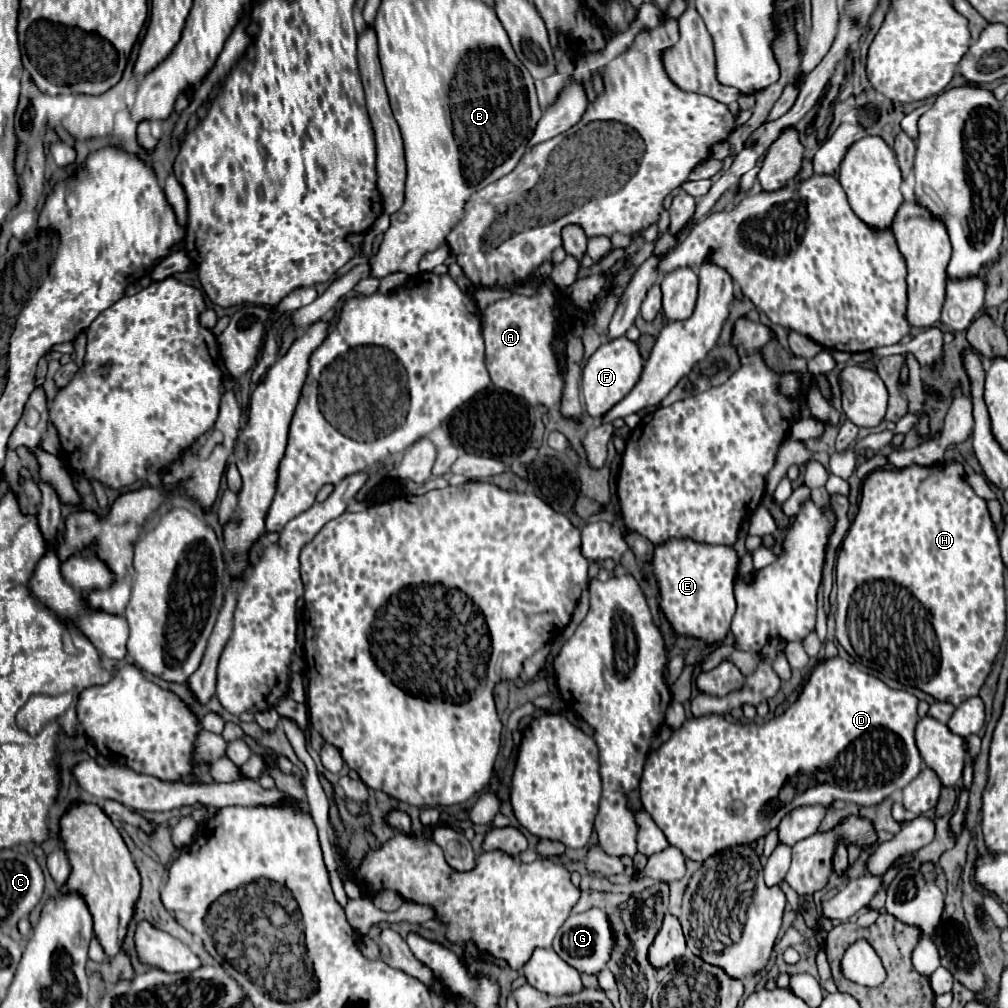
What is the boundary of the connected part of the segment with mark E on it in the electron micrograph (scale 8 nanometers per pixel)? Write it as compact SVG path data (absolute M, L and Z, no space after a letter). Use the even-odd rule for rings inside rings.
M670 539L656 545L652 563L642 569L646 575L656 575L660 585L660 609L680 635L694 635L706 643L724 639L730 631L732 615L736 613L736 601L732 583L736 579L738 555L732 547L702 545L692 539Z

